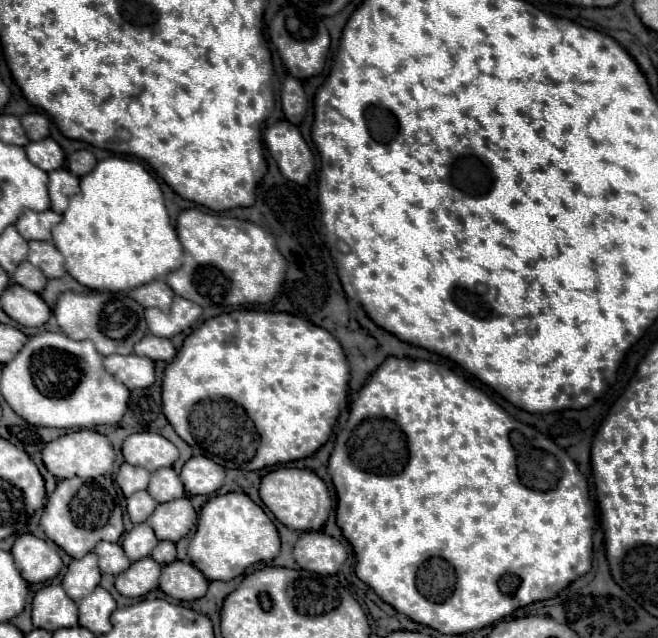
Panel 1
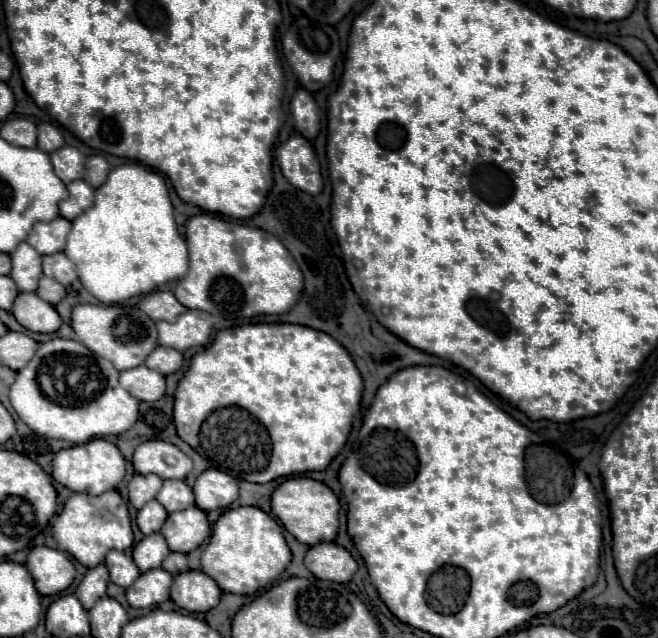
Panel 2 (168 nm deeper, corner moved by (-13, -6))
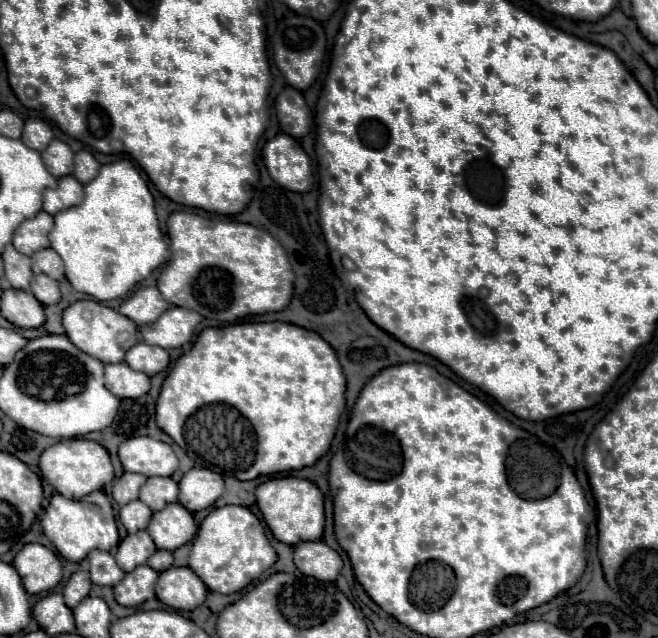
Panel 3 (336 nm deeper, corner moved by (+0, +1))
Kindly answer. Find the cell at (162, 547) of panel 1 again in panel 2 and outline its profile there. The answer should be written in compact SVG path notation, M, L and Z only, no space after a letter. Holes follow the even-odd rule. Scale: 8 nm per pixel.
M170 553L164 563L162 563L162 569L166 569L168 573L172 575L178 575L182 571L188 571L188 559L184 553Z

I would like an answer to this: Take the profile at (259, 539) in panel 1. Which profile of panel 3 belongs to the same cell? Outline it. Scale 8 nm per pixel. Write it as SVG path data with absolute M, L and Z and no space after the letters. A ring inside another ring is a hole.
M223 506L211 510L199 526L189 554L189 568L201 576L205 586L219 594L235 594L255 582L277 560L265 528L259 518L245 506Z

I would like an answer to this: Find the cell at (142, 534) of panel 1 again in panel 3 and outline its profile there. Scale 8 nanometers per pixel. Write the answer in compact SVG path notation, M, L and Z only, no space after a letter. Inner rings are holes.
M141 530L141 532L129 534L127 538L121 540L115 558L117 558L117 564L119 564L125 572L131 572L133 568L145 564L147 558L149 558L155 550L157 550L157 548L155 548L151 536L147 534L147 530Z

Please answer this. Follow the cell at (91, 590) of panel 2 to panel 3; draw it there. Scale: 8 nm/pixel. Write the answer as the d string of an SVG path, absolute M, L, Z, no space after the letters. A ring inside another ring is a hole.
M79 570L75 574L71 574L69 582L65 584L63 588L63 598L65 598L65 604L69 608L75 608L85 596L89 596L89 590L91 590L91 580L89 580L89 572L87 570Z

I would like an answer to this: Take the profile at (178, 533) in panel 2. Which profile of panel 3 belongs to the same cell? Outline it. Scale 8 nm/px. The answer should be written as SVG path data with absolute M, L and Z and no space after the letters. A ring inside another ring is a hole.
M167 504L161 512L155 512L147 532L153 536L153 542L159 550L173 552L175 548L191 542L197 532L193 514L181 504Z

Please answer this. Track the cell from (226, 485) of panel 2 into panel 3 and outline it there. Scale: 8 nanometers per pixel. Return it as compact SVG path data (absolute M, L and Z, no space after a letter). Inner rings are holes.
M191 468L179 482L179 502L189 510L197 512L215 504L223 494L223 476L207 468Z

